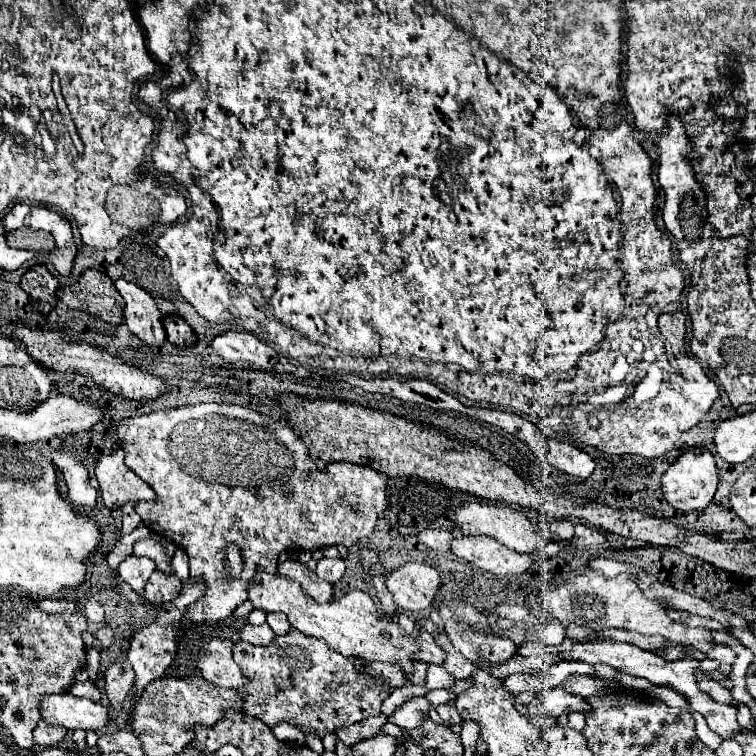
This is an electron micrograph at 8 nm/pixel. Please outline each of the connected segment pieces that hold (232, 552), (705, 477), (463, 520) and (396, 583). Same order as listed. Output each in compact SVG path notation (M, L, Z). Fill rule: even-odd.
M229 546L227 548L227 574L229 576L237 576L243 568L243 560L241 560L241 554L239 554L239 548L237 546Z
M689 448L687 452L683 452L677 462L673 462L667 472L661 478L661 492L665 496L665 500L683 512L697 512L709 506L709 502L715 496L717 490L717 466L715 466L715 458L707 448Z
M467 502L461 508L457 508L455 512L455 522L459 524L459 528L463 530L463 534L469 536L491 536L497 542L505 544L507 548L519 552L519 554L531 554L541 550L545 544L553 542L555 536L549 532L543 532L539 528L535 528L529 518L523 512L517 512L515 508L508 505L489 503L489 502Z
M405 564L387 576L387 588L395 604L405 612L427 610L441 586L435 568L427 564Z

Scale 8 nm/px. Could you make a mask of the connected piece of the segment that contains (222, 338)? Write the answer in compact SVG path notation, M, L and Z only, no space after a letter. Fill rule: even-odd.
M225 332L213 338L211 342L213 350L227 362L248 362L253 365L263 366L263 369L271 368L271 360L275 357L275 351L257 340L249 332Z

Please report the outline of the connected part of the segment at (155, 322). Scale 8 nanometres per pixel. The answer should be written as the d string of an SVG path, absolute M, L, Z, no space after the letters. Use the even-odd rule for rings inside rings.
M115 280L115 286L125 300L123 316L129 330L145 344L163 346L163 342L167 340L167 334L161 322L161 312L153 296L127 280Z

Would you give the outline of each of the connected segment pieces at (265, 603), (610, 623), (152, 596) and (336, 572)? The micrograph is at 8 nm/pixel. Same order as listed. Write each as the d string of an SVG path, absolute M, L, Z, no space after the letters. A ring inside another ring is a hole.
M259 570L249 588L249 600L255 604L255 608L263 608L265 612L283 612L289 624L301 634L323 638L333 650L341 652L343 656L355 658L357 672L361 670L362 664L389 662L399 664L403 674L413 674L413 662L417 658L419 644L413 636L405 634L395 620L381 616L373 598L361 590L353 590L327 604L315 604L301 592L299 582L287 580L281 574L267 574Z
M581 570L573 578L569 578L565 584L561 584L555 590L549 590L543 594L543 608L549 610L555 620L561 624L579 624L593 632L609 630L609 628L623 628L629 632L639 632L645 636L663 636L665 640L679 644L679 646L691 646L699 648L709 659L721 664L732 664L735 661L734 651L726 645L713 643L713 636L709 630L703 628L689 628L687 624L673 622L667 612L653 600L647 600L637 584L621 574L617 578L607 578L601 572L595 570Z
M155 570L145 586L145 600L153 606L167 604L179 596L179 588L181 584L177 576L165 576Z
M321 558L319 560L319 564L317 564L317 576L321 578L321 580L325 580L325 582L331 582L331 584L335 584L341 576L343 576L343 572L345 572L345 562L339 558L339 560L331 560L331 558Z

